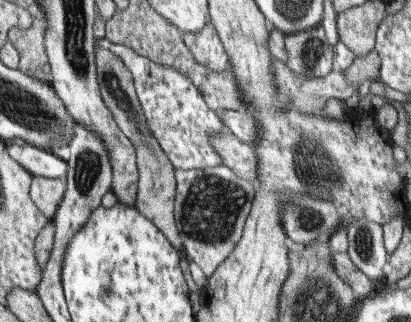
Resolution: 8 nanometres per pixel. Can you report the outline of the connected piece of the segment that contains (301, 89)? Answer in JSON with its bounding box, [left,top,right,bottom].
[272,59,360,114]

